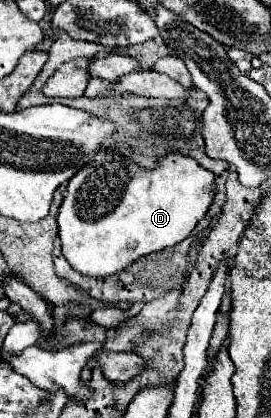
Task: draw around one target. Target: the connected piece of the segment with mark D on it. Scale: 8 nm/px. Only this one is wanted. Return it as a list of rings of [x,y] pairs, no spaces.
[[[167,153],[153,171],[145,171],[131,161],[103,161],[97,165],[95,163],[85,165],[69,181],[57,217],[63,257],[75,271],[83,275],[89,277],[115,275],[143,255],[181,243],[205,217],[207,209],[213,203],[213,195],[215,195],[213,173],[197,165],[195,159],[179,153]]]

